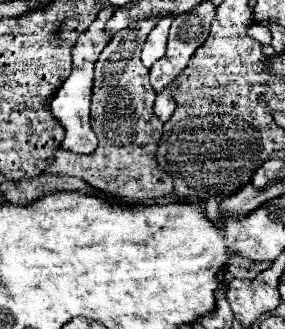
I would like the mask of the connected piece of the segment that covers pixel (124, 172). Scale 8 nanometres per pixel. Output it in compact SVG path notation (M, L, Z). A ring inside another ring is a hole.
M161 16L135 20L125 30L117 32L117 36L113 36L105 46L95 62L91 96L91 128L97 134L99 146L93 154L73 154L57 148L53 160L49 160L43 170L45 176L77 176L107 196L127 198L137 204L145 204L173 192L169 176L159 172L155 162L155 148L161 140L163 124L153 112L157 94L149 82L149 70L139 58L147 34L159 20Z

